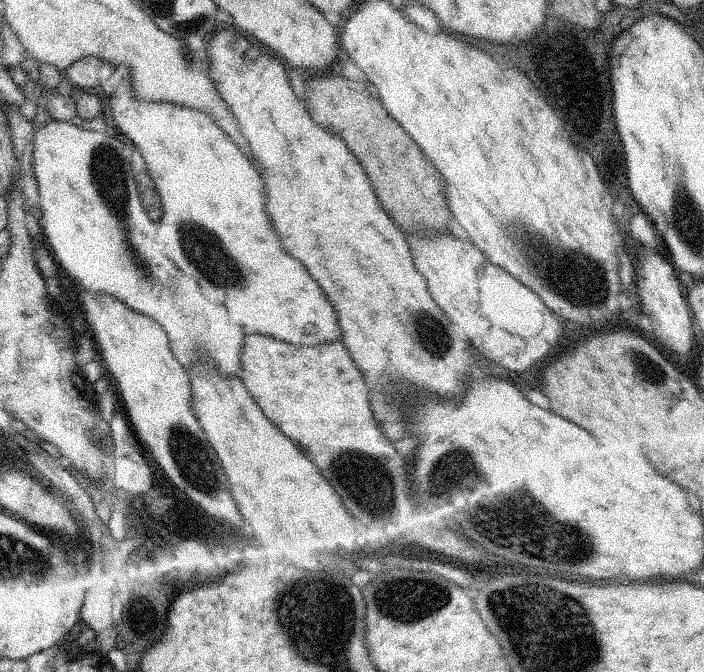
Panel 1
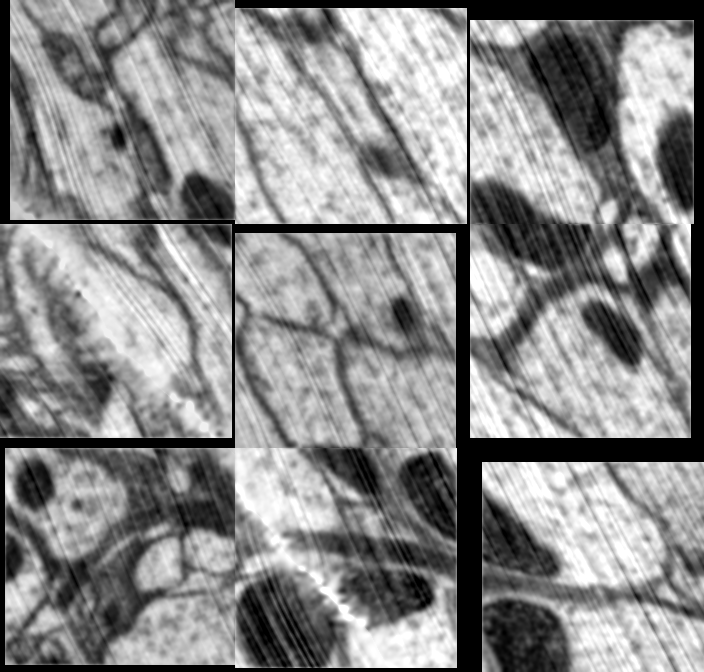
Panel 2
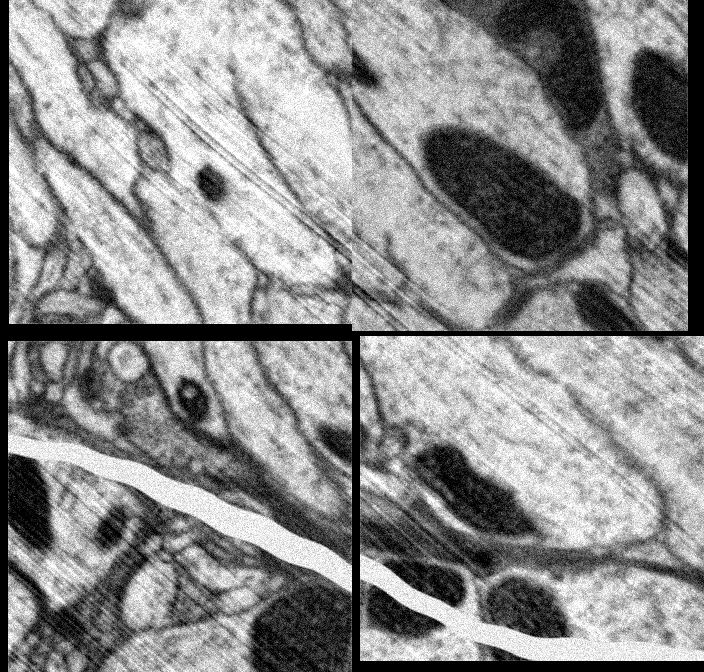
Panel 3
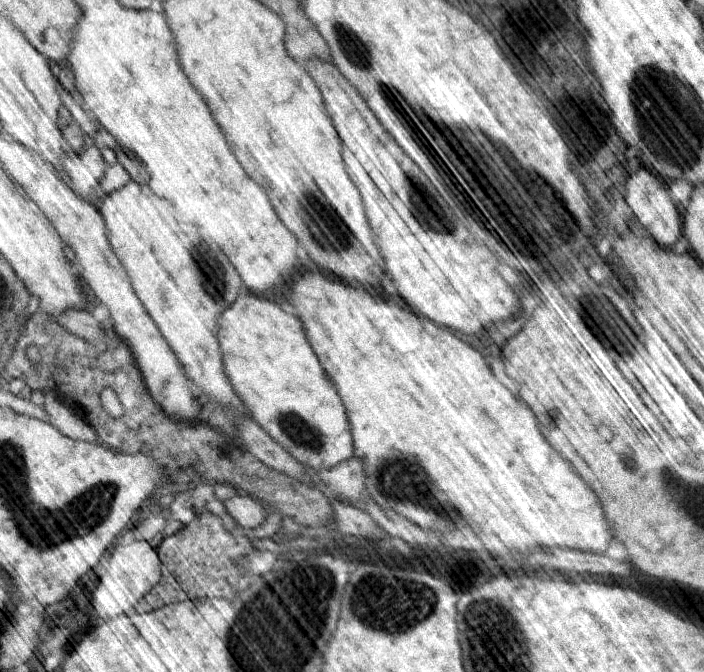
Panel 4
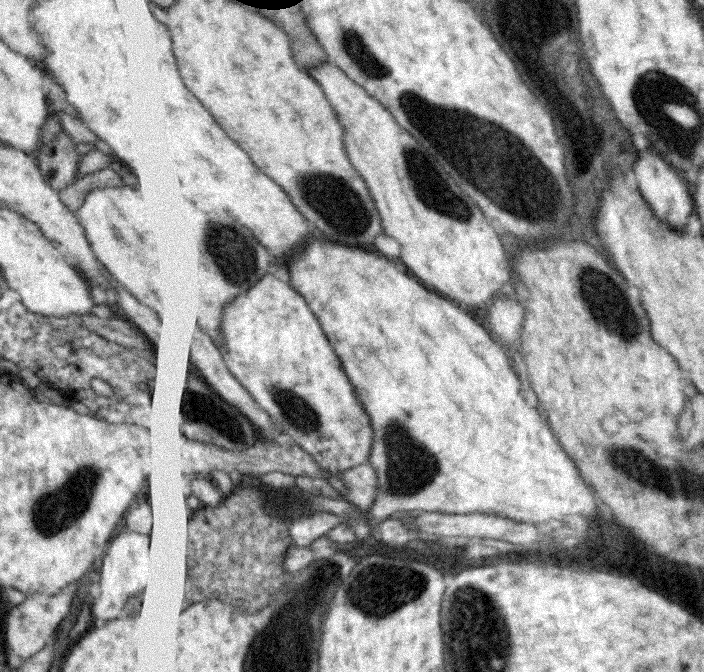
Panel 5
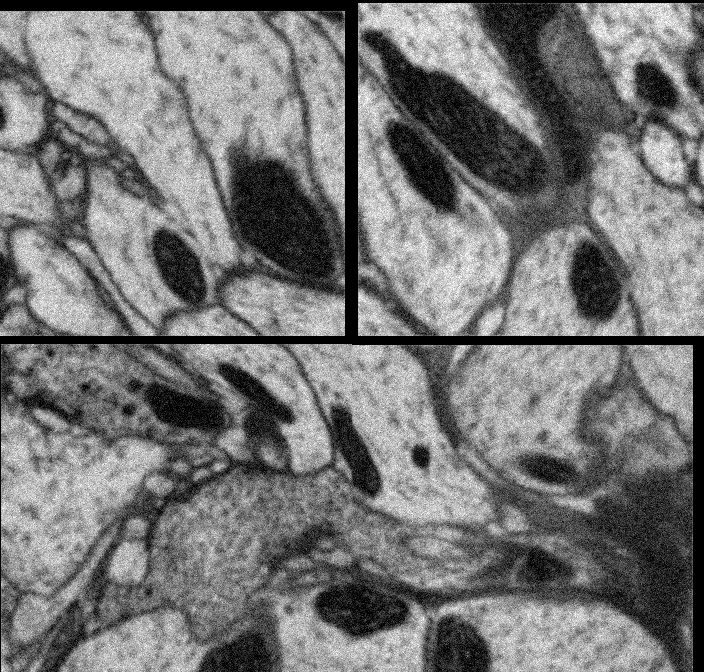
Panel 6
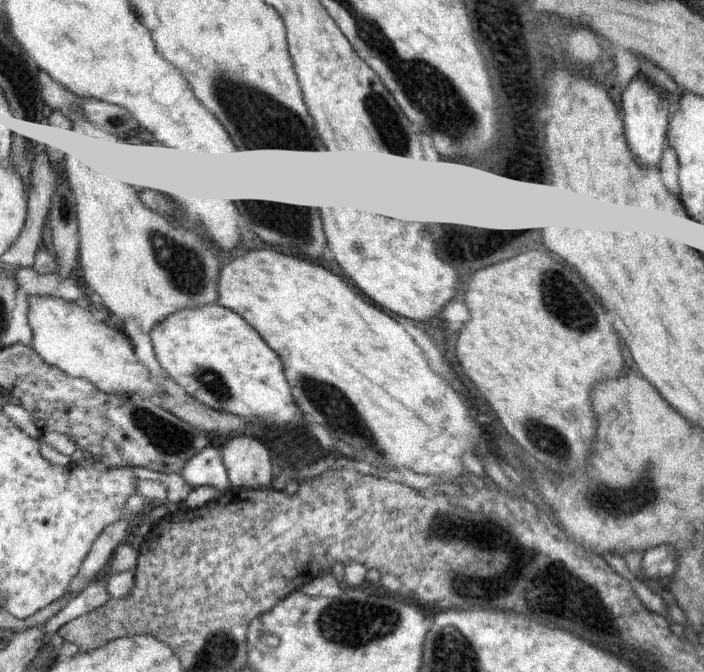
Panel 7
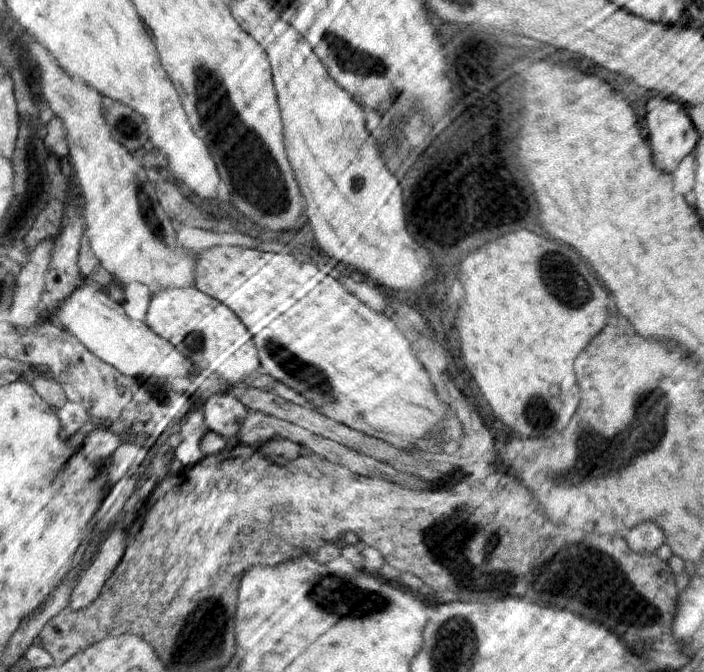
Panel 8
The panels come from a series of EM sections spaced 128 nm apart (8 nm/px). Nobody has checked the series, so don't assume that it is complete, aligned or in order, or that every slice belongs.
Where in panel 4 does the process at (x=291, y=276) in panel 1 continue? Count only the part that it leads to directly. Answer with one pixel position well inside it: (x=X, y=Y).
(x=125, y=64)

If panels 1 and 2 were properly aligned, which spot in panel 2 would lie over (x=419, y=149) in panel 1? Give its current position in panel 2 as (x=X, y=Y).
(x=428, y=147)

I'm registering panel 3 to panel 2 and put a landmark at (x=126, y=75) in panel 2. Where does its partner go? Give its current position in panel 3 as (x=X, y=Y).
(x=135, y=70)

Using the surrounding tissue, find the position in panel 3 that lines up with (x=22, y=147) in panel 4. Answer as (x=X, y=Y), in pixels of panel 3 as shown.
(x=41, y=127)

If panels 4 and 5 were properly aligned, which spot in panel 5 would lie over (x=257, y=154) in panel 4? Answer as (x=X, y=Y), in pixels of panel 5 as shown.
(x=283, y=163)

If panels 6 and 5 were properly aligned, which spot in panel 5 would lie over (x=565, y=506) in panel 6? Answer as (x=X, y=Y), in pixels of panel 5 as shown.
(x=609, y=487)

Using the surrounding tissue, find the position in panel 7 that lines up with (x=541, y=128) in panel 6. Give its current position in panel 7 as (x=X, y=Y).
(x=525, y=116)

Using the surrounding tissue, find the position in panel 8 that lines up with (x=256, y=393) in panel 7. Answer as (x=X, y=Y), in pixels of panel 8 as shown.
(x=246, y=368)

